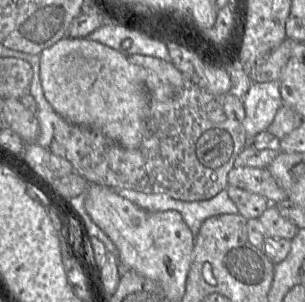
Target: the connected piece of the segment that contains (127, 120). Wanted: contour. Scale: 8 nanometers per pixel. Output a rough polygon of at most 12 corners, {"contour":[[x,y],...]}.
{"contour":[[88,38],[39,54],[68,122],[141,145],[145,70]]}

